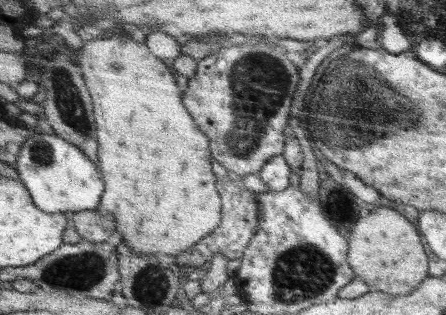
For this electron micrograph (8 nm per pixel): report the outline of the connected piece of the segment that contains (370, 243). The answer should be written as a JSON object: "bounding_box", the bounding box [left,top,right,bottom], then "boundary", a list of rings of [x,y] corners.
{"bounding_box":[349,206,428,296],"boundary":[[[390,206],[378,207],[366,217],[358,217],[350,231],[349,264],[353,271],[374,290],[404,296],[422,285],[428,273],[428,259],[416,227],[405,215]]]}

